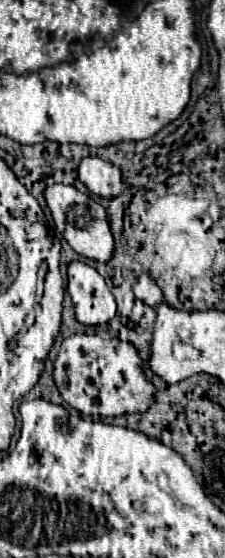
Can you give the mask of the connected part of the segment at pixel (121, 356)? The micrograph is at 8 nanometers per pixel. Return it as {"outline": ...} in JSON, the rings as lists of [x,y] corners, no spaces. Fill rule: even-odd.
{"outline":[[[75,334],[63,340],[53,362],[53,380],[61,398],[85,416],[121,416],[143,412],[149,408],[155,392],[143,376],[142,360],[133,344],[89,334]]]}

